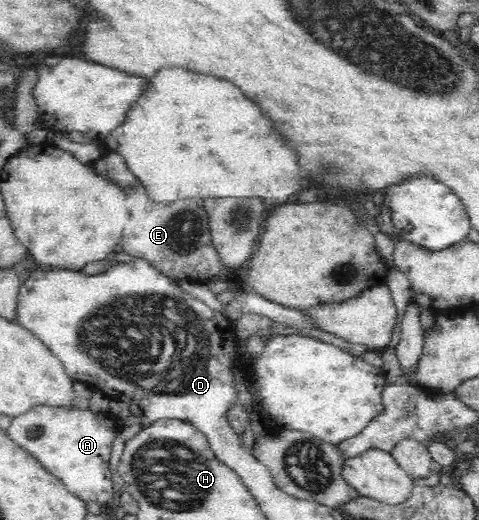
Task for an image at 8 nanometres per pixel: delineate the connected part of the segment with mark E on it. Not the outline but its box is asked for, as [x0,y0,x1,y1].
[93,151,221,281]

